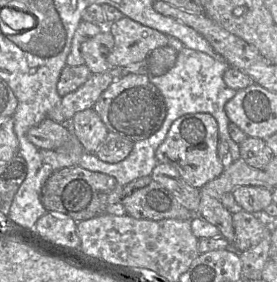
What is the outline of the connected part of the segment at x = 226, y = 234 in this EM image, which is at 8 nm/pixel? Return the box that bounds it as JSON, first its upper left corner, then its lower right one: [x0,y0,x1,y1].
[197,190,234,244]

